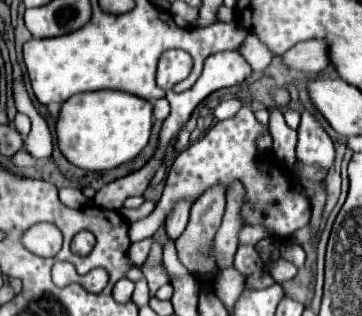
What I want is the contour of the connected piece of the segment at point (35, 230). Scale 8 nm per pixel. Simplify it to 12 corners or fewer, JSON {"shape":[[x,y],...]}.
{"shape":[[35,224],[23,236],[37,256],[55,256],[63,236],[53,224]]}

